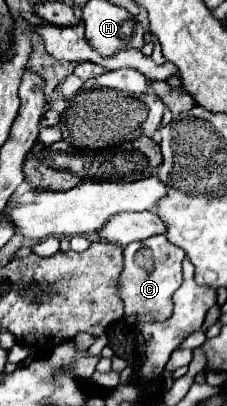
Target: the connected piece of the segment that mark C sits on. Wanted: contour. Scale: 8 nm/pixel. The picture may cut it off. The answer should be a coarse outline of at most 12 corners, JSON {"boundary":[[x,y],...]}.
{"boundary":[[153,235],[125,247],[125,319],[165,321],[185,251]]}

